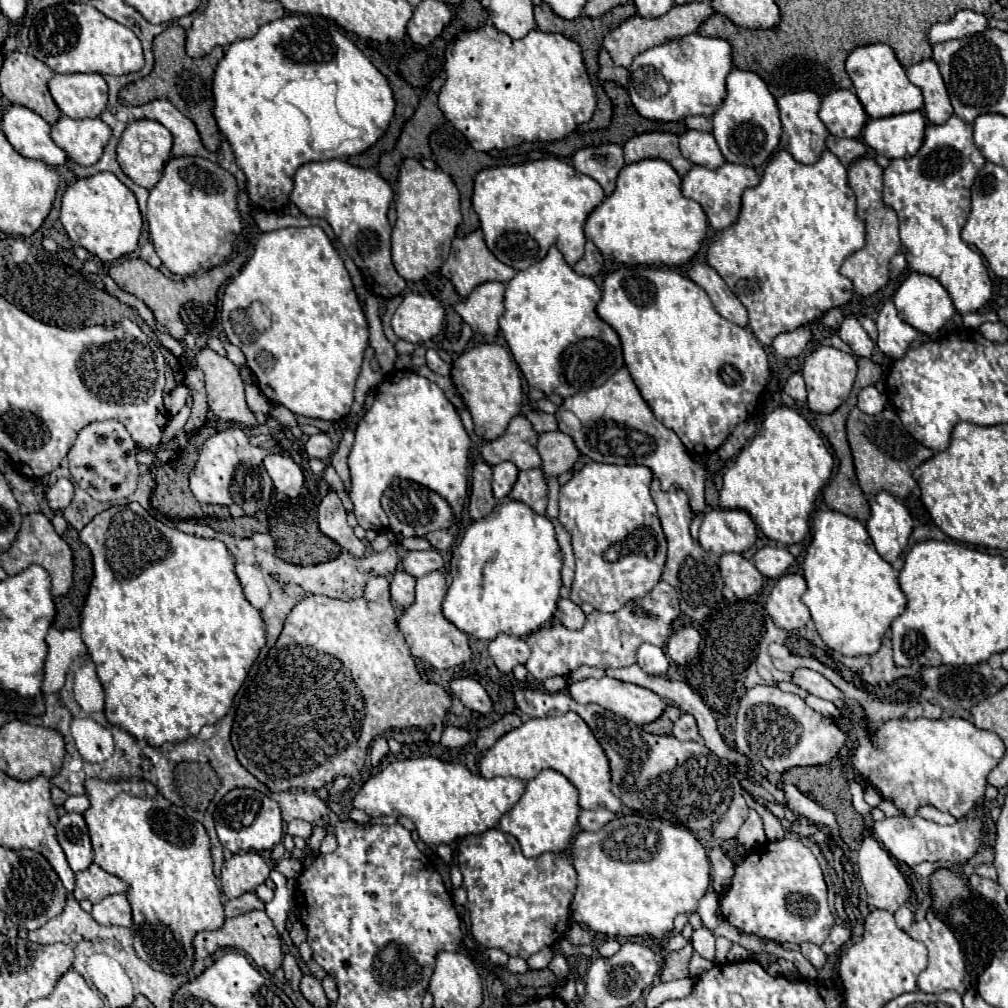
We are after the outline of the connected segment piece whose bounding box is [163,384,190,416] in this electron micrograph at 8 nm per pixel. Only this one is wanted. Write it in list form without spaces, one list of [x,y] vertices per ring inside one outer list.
[[[180,384],[180,386],[177,386],[177,388],[164,396],[164,406],[170,416],[177,414],[186,404],[186,399],[189,396],[190,390],[184,387],[186,386]]]

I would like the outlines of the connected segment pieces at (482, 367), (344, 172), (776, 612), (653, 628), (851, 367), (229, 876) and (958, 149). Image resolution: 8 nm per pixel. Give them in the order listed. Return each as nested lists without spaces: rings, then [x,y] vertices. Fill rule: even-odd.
[[[478,344],[454,360],[450,376],[456,392],[472,414],[476,436],[484,440],[494,440],[502,436],[510,418],[520,412],[522,404],[520,370],[508,350],[500,344]]]
[[[342,160],[302,164],[296,170],[294,190],[290,194],[290,200],[304,216],[324,218],[332,226],[336,238],[342,242],[356,266],[360,266],[360,272],[368,282],[368,290],[382,298],[392,298],[406,290],[406,280],[398,276],[390,260],[392,226],[386,214],[392,198],[392,188],[378,172],[358,168]]]
[[[784,574],[766,598],[766,612],[782,630],[800,630],[810,620],[810,612],[802,602],[806,580],[800,574]]]
[[[660,580],[658,586],[638,602],[628,602],[622,610],[604,614],[604,612],[592,612],[586,618],[584,628],[580,630],[568,630],[562,624],[556,626],[544,626],[530,636],[526,636],[528,646],[532,648],[532,656],[526,662],[528,672],[536,680],[544,680],[548,676],[564,676],[576,670],[578,666],[596,666],[596,668],[624,668],[636,662],[636,650],[640,644],[650,642],[654,646],[664,646],[670,636],[670,624],[678,618],[680,606],[676,590]]]
[[[822,346],[814,350],[802,366],[802,376],[806,382],[806,390],[808,390],[808,408],[820,414],[834,412],[848,398],[856,372],[858,372],[858,364],[852,354],[840,352],[834,346]]]
[[[242,852],[232,856],[222,866],[222,892],[228,900],[242,896],[244,892],[254,890],[256,886],[264,884],[264,880],[270,876],[270,868],[266,860],[256,852]]]
[[[956,114],[942,126],[928,126],[924,144],[912,158],[890,160],[890,166],[884,170],[884,204],[898,214],[900,222],[900,240],[902,250],[906,252],[908,268],[920,274],[928,274],[936,278],[950,294],[956,310],[960,314],[976,312],[988,302],[988,290],[992,290],[992,282],[988,280],[988,272],[978,252],[974,252],[968,244],[962,242],[960,230],[970,214],[970,186],[974,176],[984,164],[984,156],[974,146],[972,140],[972,124],[964,122]]]

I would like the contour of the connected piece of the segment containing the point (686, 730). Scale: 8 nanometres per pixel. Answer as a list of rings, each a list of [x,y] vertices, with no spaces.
[[[682,714],[674,724],[672,724],[672,736],[678,740],[694,740],[700,742],[700,734],[696,728],[696,720],[690,714]]]

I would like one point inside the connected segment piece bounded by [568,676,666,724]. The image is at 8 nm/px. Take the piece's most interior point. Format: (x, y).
(640, 705)

